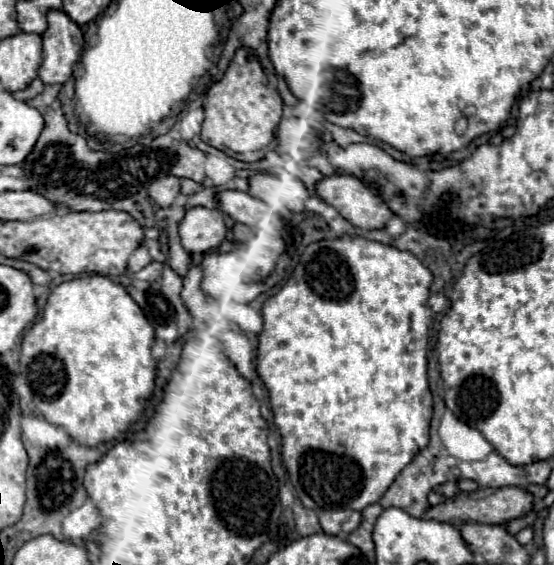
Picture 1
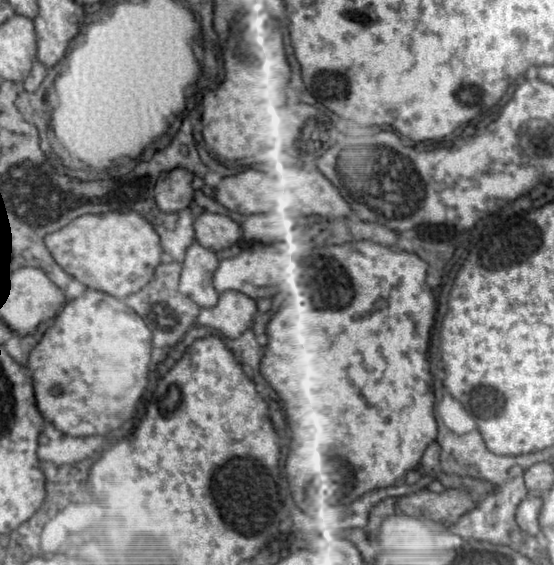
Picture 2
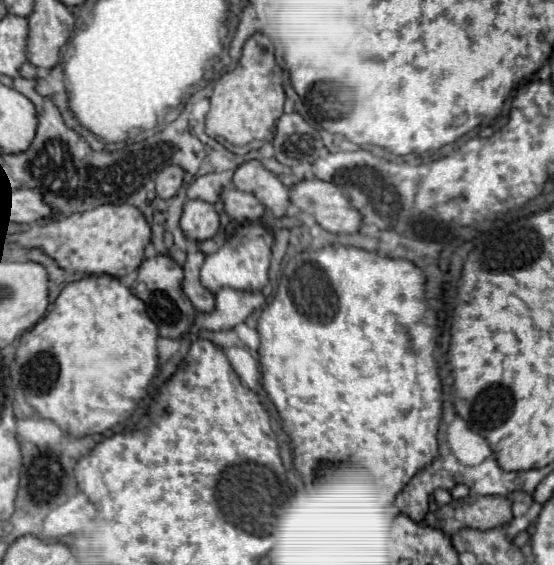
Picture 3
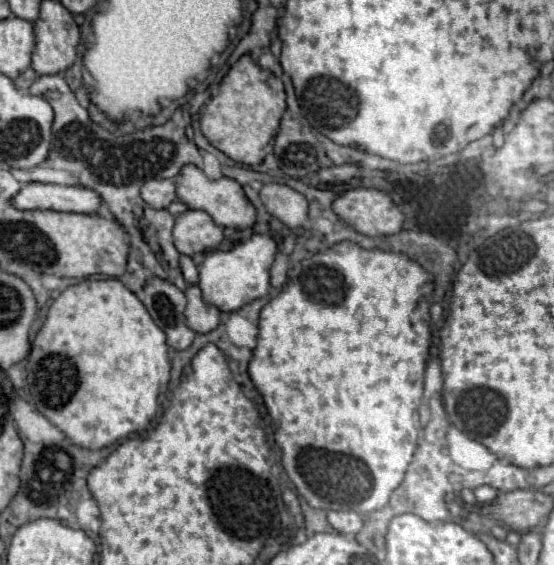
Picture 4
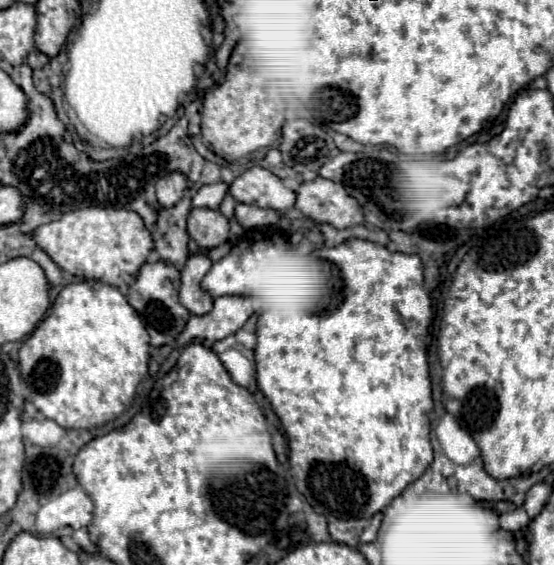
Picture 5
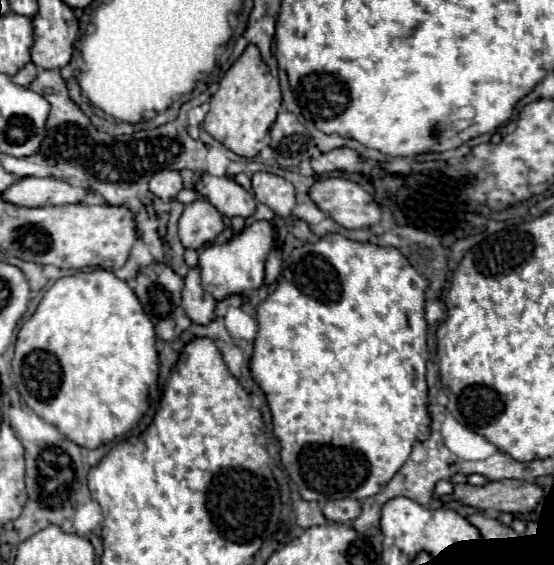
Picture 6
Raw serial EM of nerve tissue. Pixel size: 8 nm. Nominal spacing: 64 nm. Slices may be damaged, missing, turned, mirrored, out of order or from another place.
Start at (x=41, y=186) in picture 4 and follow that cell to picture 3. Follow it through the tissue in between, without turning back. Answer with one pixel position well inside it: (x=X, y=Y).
(x=24, y=206)

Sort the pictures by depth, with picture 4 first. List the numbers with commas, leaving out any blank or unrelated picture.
4, 6, 1, 3, 5, 2

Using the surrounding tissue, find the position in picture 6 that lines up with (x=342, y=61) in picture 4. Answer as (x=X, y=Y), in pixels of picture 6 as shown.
(x=335, y=58)

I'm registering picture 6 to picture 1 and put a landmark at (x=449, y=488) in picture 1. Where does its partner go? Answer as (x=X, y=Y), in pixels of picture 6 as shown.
(x=450, y=479)

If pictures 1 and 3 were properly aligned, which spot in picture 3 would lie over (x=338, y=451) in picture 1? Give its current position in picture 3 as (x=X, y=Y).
(x=349, y=460)

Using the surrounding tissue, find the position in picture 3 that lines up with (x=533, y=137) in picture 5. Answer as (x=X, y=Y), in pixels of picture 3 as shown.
(x=534, y=130)

